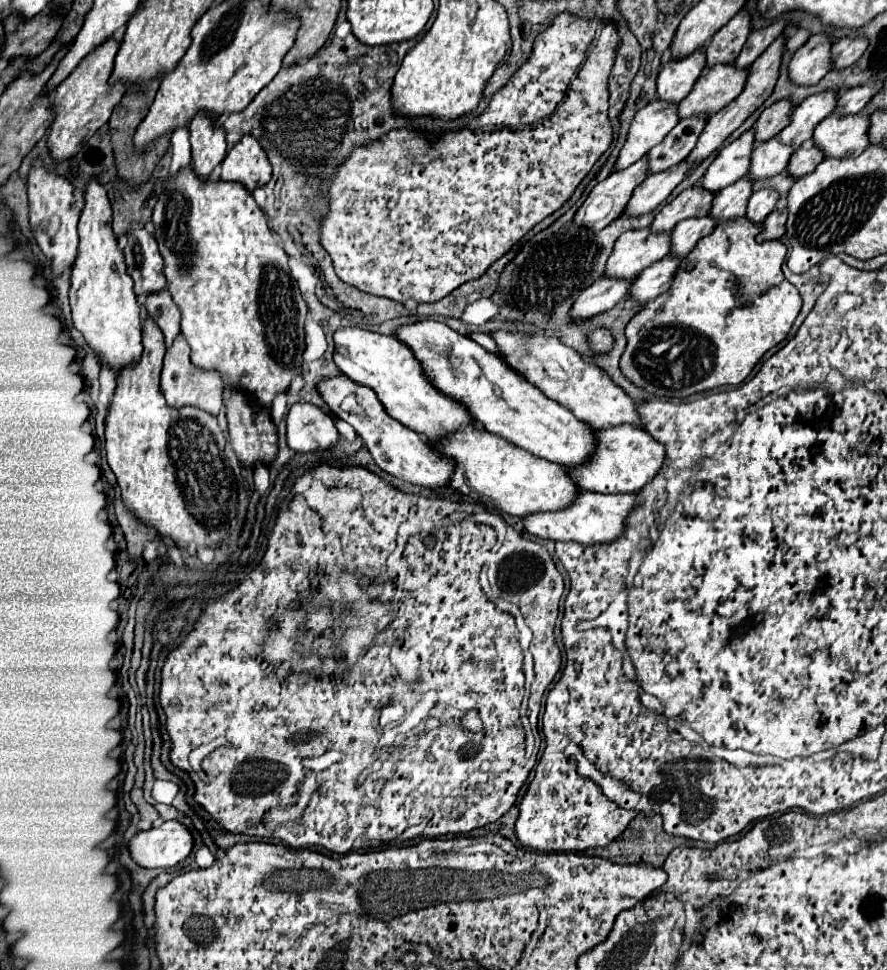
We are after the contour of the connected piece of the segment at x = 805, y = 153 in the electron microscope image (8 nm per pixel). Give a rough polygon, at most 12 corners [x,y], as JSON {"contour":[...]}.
{"contour":[[815,145],[799,147],[791,155],[787,175],[811,173],[823,153]]}

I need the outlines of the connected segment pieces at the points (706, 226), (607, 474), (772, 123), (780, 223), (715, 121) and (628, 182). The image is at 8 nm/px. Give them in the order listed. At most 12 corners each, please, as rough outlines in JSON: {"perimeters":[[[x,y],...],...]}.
{"perimeters":[[[685,219],[671,231],[671,257],[685,257],[717,223]],[[635,425],[597,433],[597,453],[569,469],[581,489],[641,491],[665,445]],[[777,101],[755,127],[755,143],[765,143],[789,123],[793,105]],[[787,203],[773,209],[761,223],[757,241],[781,239],[787,221]],[[783,37],[747,69],[737,99],[711,115],[685,161],[701,163],[771,95]],[[647,157],[597,183],[573,223],[603,229],[647,177]]]}

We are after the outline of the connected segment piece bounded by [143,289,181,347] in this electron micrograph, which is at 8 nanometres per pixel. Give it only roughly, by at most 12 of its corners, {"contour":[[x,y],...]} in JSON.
{"contour":[[169,291],[147,295],[145,313],[169,347],[179,335],[181,313]]}

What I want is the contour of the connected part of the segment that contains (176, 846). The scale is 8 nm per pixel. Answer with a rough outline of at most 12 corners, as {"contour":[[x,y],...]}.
{"contour":[[179,821],[137,833],[131,857],[169,869],[191,855],[193,835]]}

